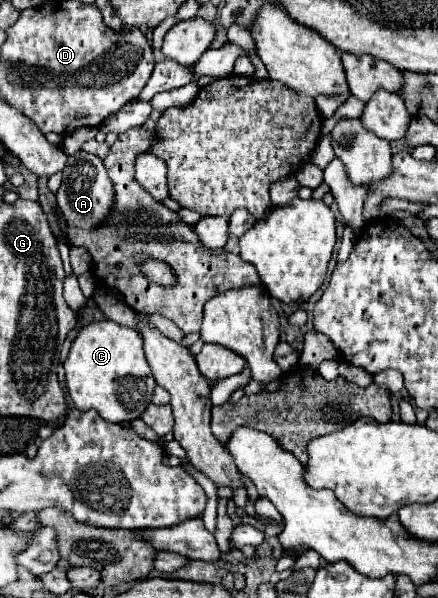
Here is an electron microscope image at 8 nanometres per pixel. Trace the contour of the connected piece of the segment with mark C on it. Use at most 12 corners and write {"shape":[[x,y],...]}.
{"shape":[[89,323],[63,367],[69,397],[111,423],[141,417],[155,379],[143,337]]}

